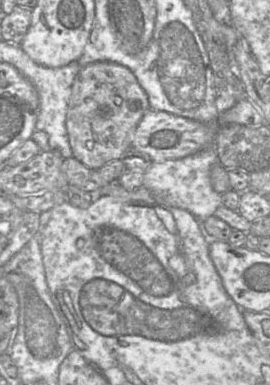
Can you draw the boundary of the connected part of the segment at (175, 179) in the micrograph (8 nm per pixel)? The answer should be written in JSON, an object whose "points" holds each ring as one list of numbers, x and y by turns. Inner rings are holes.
{"points":[[214,146,184,158,153,162,145,171,143,187,156,196,156,204,187,210,203,221,222,205,222,194,213,189,210,178,211,168,216,163,218,155]]}

